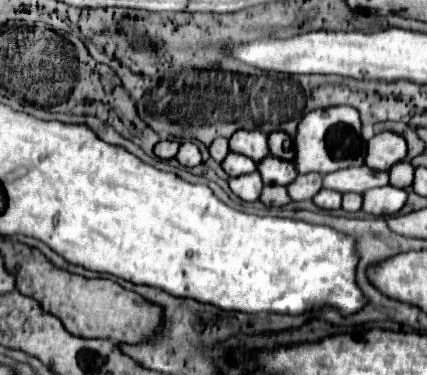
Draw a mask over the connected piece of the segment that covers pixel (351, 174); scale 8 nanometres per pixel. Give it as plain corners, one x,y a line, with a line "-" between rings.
350,167
324,175
324,187
340,193
364,193
374,187
384,187
390,183
390,175
386,171
372,171
370,167

